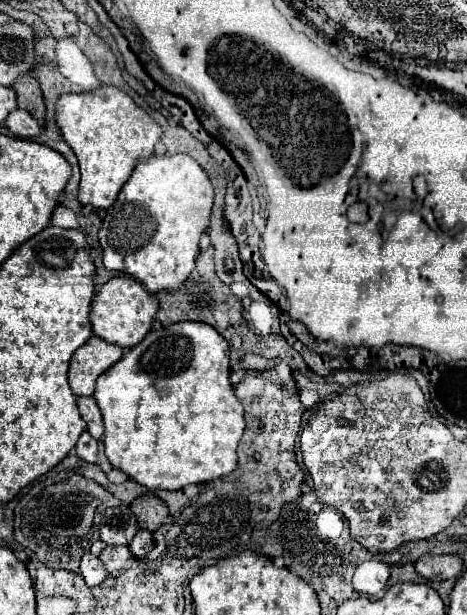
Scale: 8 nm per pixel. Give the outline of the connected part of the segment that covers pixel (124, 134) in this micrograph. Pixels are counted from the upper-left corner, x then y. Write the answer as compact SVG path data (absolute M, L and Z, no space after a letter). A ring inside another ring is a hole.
M105 84L95 92L63 94L57 102L57 126L79 160L81 184L77 200L83 206L101 210L111 208L135 166L155 154L155 144L163 134L161 126L123 90Z

